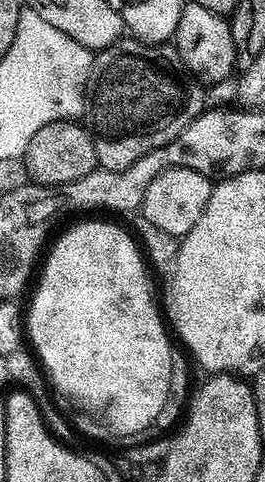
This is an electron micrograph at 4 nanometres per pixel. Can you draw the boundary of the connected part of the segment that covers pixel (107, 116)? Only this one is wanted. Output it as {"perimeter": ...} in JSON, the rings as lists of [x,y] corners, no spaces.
{"perimeter":[[[133,37],[119,38],[94,56],[90,82],[86,84],[88,100],[88,130],[94,137],[98,167],[104,171],[128,169],[132,161],[140,161],[144,153],[168,145],[207,106],[207,88],[191,77],[180,57],[178,48],[170,43],[142,43]]]}

